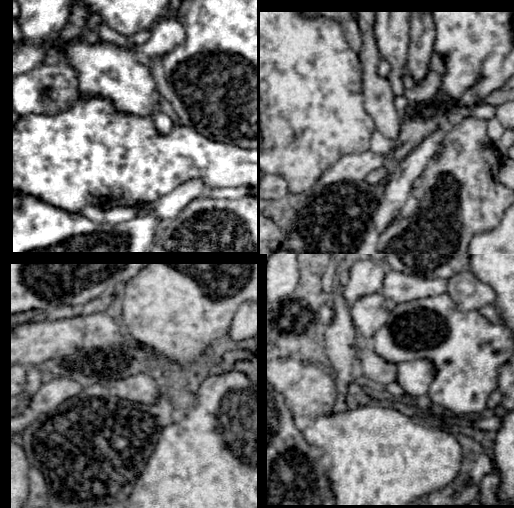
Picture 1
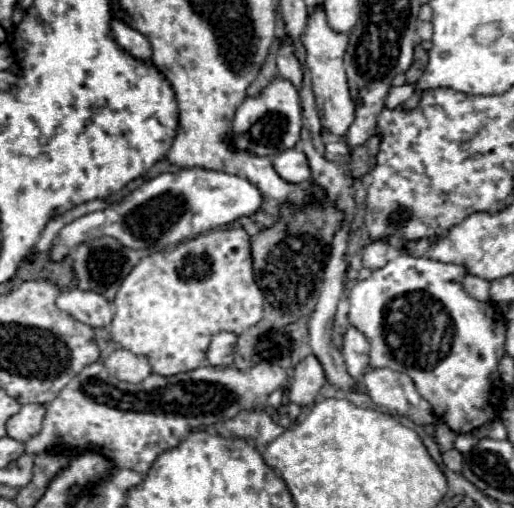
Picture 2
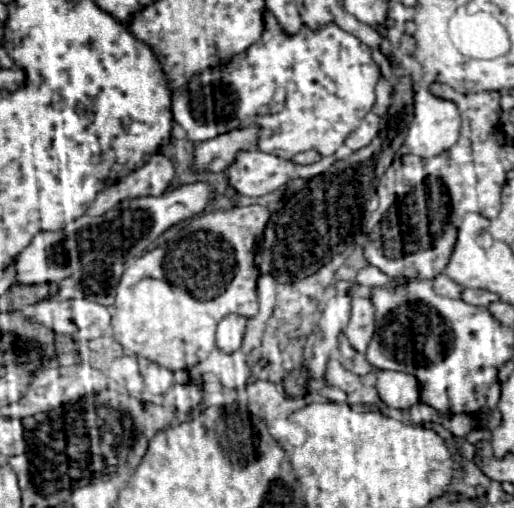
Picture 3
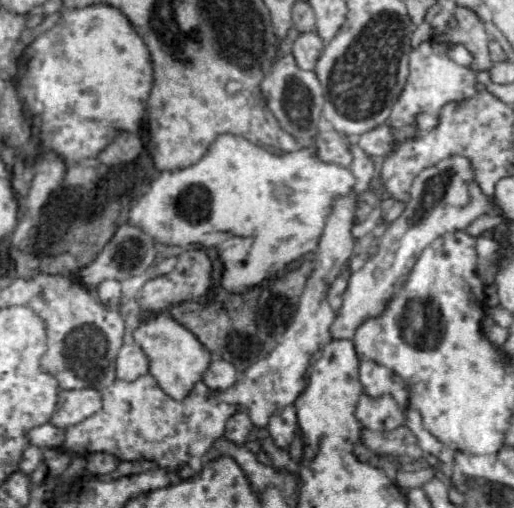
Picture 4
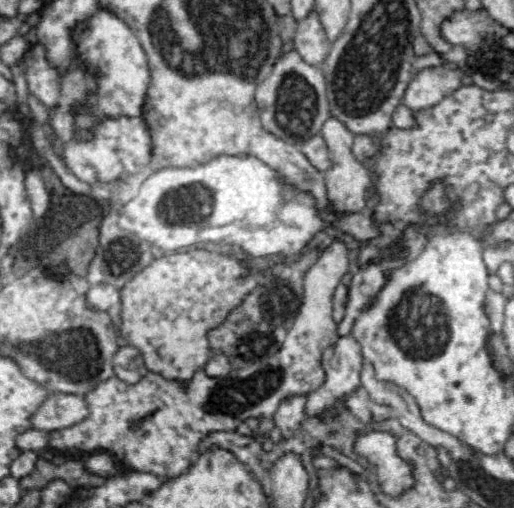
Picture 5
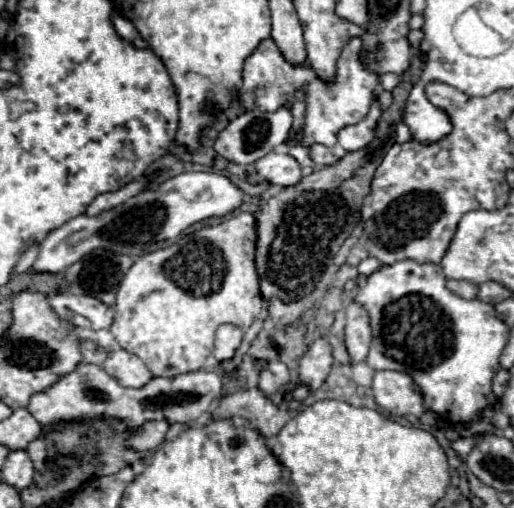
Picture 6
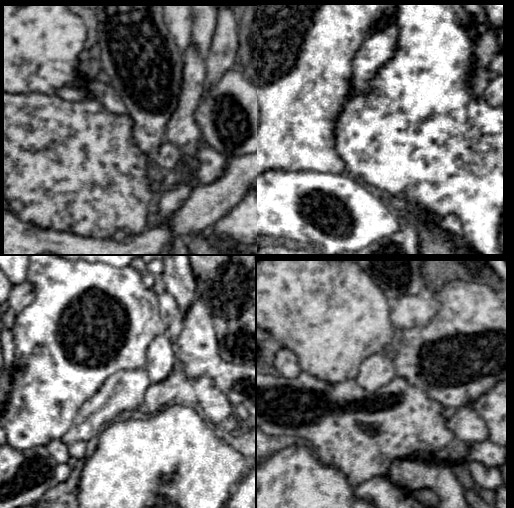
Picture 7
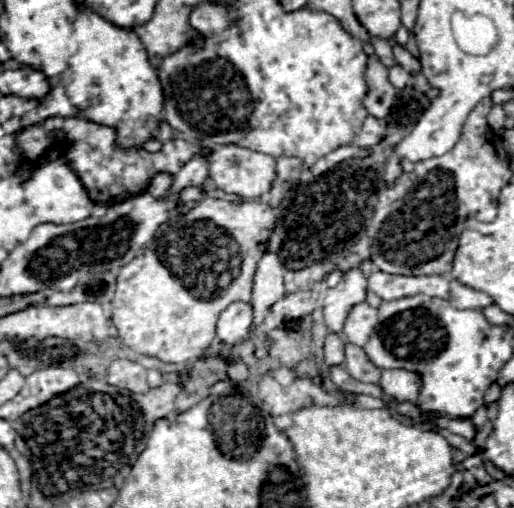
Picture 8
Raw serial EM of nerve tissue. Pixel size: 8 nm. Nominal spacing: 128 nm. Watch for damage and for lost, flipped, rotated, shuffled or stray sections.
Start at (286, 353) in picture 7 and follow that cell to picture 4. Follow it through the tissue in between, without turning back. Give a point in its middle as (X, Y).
(220, 376)

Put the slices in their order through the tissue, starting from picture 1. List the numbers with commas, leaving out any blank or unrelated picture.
1, 8, 3, 6, 2, 7, 5, 4

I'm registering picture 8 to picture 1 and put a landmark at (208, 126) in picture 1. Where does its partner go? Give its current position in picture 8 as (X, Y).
(196, 129)

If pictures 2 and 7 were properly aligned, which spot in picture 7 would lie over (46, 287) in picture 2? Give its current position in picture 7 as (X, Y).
(459, 294)

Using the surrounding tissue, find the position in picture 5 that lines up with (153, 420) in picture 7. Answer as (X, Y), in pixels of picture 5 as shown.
(357, 418)

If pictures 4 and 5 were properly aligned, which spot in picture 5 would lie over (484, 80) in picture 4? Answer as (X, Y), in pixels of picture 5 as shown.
(484, 80)

